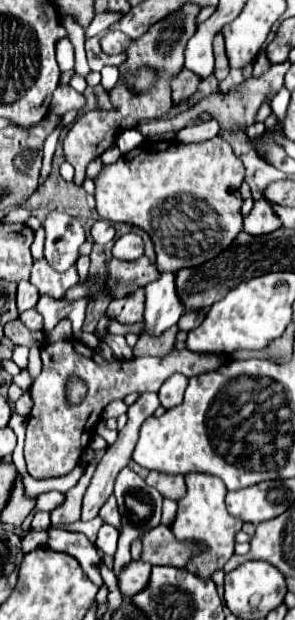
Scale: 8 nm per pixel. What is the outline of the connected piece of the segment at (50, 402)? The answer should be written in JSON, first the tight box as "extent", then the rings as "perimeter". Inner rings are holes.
{"extent":[24,340,222,480],"perimeter":[[[58,340],[58,342],[44,342],[40,348],[42,354],[42,372],[34,380],[30,394],[34,400],[34,408],[28,418],[26,430],[26,446],[24,458],[28,464],[30,476],[42,480],[52,476],[68,474],[78,462],[92,438],[92,428],[100,420],[104,408],[116,400],[126,398],[128,394],[144,394],[148,390],[158,392],[162,382],[170,378],[174,372],[182,372],[188,378],[198,376],[202,372],[216,370],[222,362],[222,354],[200,354],[188,348],[176,350],[172,348],[164,358],[132,358],[132,360],[106,360],[94,348],[88,348],[80,340]],[[80,376],[88,382],[88,398],[80,406],[66,406],[66,378]]]}

